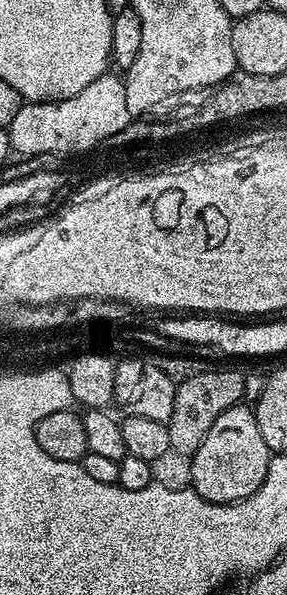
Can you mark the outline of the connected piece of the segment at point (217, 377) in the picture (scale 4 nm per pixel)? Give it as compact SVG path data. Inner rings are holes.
M206 369L196 377L177 384L175 409L171 409L168 421L171 448L174 452L178 451L185 457L192 457L197 452L199 445L203 445L203 437L207 437L207 429L215 425L219 413L238 406L246 398L245 378L242 372Z

